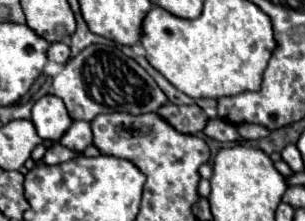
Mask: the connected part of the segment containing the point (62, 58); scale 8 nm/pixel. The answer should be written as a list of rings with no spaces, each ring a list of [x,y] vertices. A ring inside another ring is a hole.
[[[53,43],[51,47],[49,47],[49,51],[47,51],[47,57],[49,57],[49,61],[55,61],[55,63],[67,63],[69,61],[69,47],[65,45],[65,43]]]

